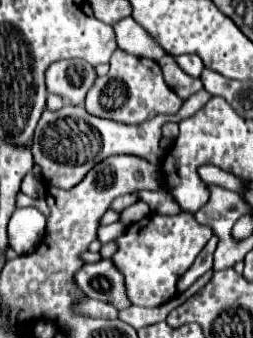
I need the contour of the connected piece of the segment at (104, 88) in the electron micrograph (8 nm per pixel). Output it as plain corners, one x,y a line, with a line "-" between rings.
117,48
111,56
109,74
95,80
85,100
85,108
93,116
125,124
141,124
157,114
177,114
181,110
181,104
183,100
165,84
163,72
157,62
139,56
129,56
121,52
121,48

